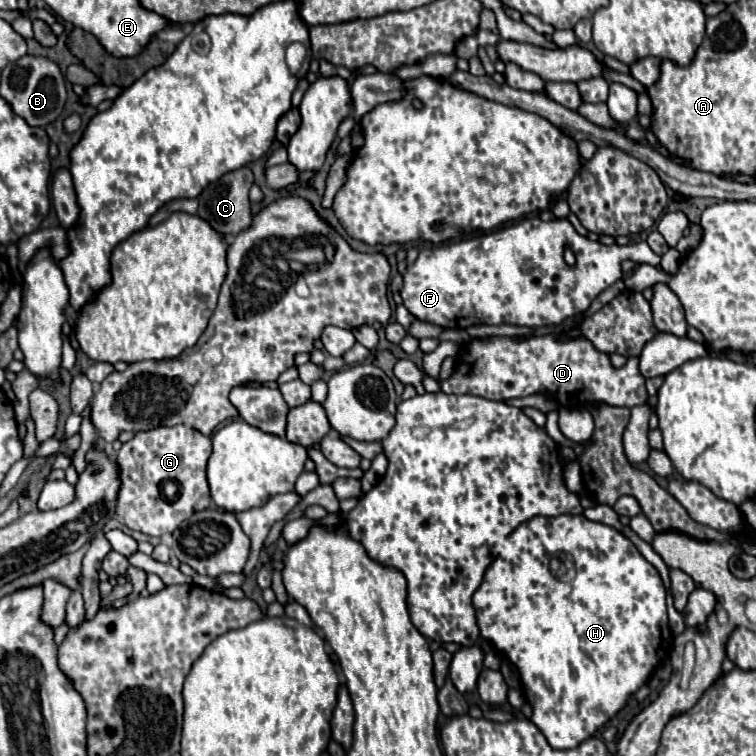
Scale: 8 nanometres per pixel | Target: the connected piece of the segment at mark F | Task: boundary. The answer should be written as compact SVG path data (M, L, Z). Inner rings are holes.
M524 219L516 225L502 227L496 233L464 241L452 241L442 247L420 251L418 259L408 267L404 275L404 287L400 295L404 307L416 319L440 325L444 329L448 327L468 329L472 325L502 325L502 323L544 327L586 311L598 293L602 293L622 277L620 263L624 259L632 259L636 263L648 263L654 267L660 265L660 255L656 255L644 241L632 245L616 245L616 243L604 245L600 241L590 241L588 237L578 235L568 219L554 219L554 221ZM564 247L570 247L576 255L574 269L570 269L564 261Z

